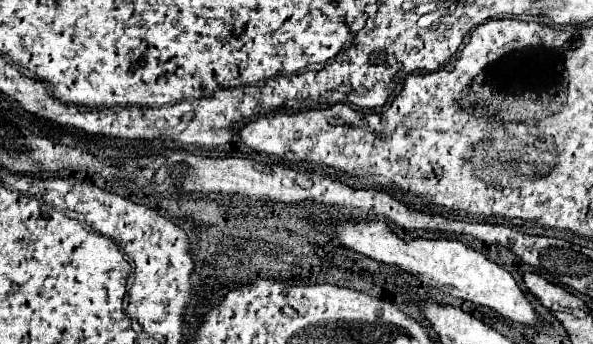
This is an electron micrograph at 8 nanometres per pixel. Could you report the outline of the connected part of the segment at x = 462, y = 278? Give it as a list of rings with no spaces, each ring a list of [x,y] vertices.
[[[345,222],[335,228],[339,234],[341,242],[351,248],[353,252],[365,254],[373,260],[385,262],[385,264],[395,264],[411,274],[415,274],[419,280],[423,280],[429,286],[435,286],[451,296],[469,300],[479,306],[487,306],[495,310],[499,316],[509,318],[519,324],[545,324],[545,320],[535,312],[533,304],[527,300],[527,296],[519,290],[517,280],[511,276],[509,270],[503,266],[487,260],[483,254],[467,248],[465,244],[457,240],[423,240],[417,238],[413,242],[403,242],[397,234],[393,234],[385,222]]]

